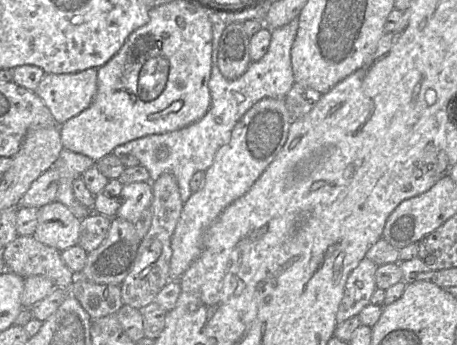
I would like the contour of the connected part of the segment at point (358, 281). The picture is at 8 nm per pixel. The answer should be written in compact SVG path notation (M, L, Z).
M364 257L348 276L344 295L336 314L337 324L345 321L368 305L377 285L375 272L379 265Z

